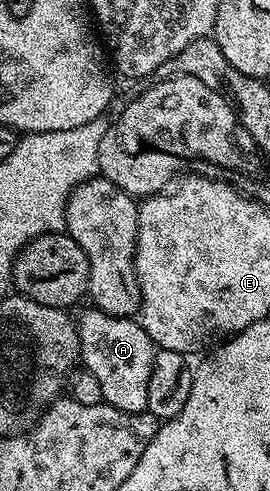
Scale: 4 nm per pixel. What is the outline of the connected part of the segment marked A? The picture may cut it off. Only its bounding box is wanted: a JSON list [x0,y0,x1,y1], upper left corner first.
[77,308,156,414]

